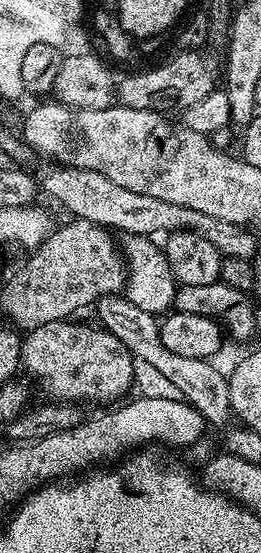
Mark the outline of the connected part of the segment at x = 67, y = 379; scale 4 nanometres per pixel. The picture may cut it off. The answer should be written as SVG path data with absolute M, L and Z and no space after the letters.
M73 318L61 319L53 322L47 322L43 326L39 326L37 329L31 329L24 333L21 342L21 368L24 371L29 371L35 379L41 383L41 388L46 392L46 397L52 398L57 402L86 402L85 400L113 400L109 402L117 402L122 399L121 395L124 394L128 388L134 387L133 383L133 362L135 357L127 350L127 346L123 346L123 342L119 342L119 338L115 338L115 334L111 334L106 328L100 326L94 326L89 322L78 322Z

